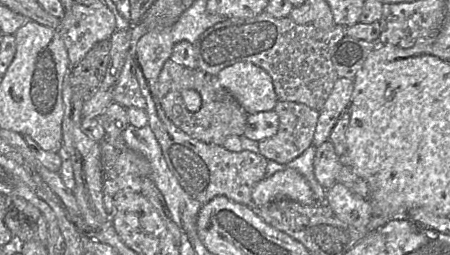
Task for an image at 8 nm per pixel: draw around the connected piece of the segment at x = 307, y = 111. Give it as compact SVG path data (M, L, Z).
M278 101L274 111L279 120L277 133L259 142L259 154L287 164L312 145L319 111L289 101Z

